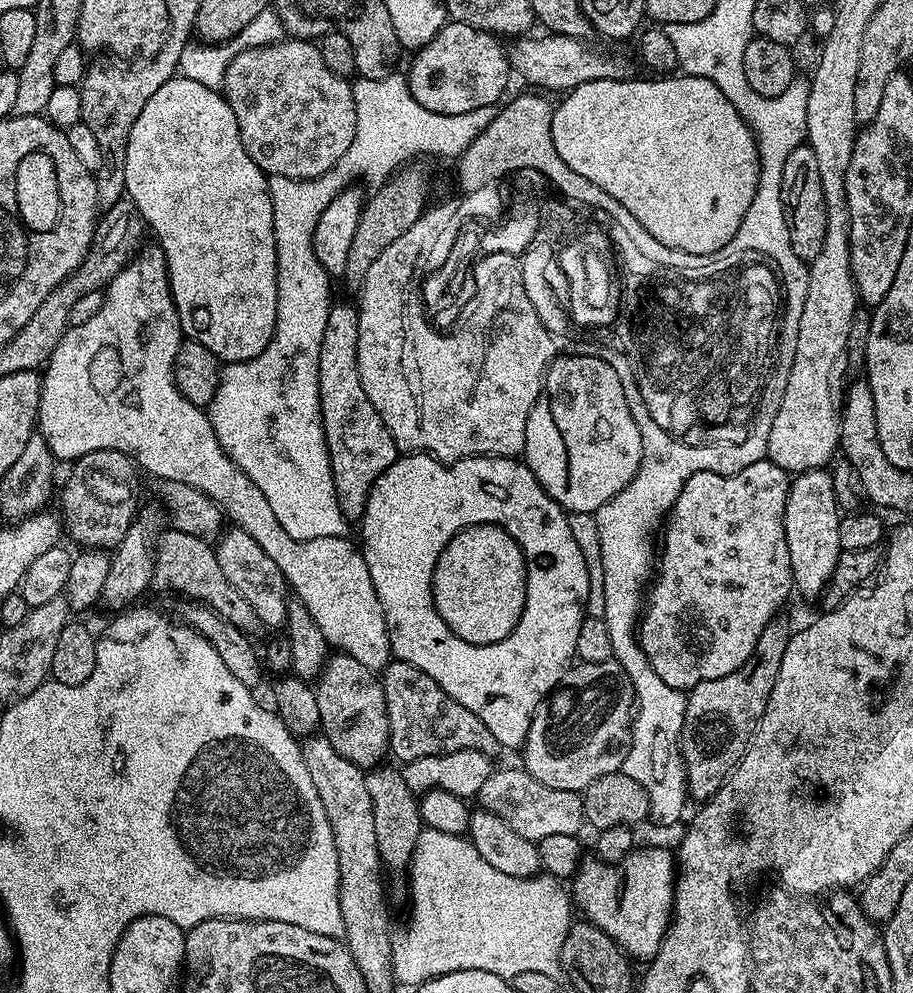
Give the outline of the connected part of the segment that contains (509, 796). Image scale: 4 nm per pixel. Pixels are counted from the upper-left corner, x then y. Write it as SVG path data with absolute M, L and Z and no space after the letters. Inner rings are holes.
M497 767L486 778L478 797L479 807L498 814L513 828L522 834L522 838L530 838L539 842L542 838L554 834L577 835L584 824L584 799L578 792L570 790L554 790L542 782L538 782L523 767Z

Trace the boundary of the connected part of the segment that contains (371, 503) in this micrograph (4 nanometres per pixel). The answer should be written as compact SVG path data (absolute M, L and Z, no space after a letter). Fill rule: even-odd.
M412 454L407 458L397 458L392 463L392 467L387 468L377 478L368 495L364 515L358 524L360 536L364 539L364 544L362 543L364 561L370 570L370 578L374 582L378 602L382 602L382 610L388 627L388 637L393 649L398 653L399 659L406 660L414 666L418 666L418 670L430 674L430 678L434 678L434 682L438 682L442 686L442 690L446 690L450 694L450 698L462 702L462 706L466 706L466 710L476 714L486 724L487 729L494 734L501 749L504 750L507 750L507 748L519 749L523 745L530 730L530 722L536 711L545 703L546 694L551 694L560 685L561 678L574 664L578 630L582 626L586 615L584 603L588 600L588 560L584 557L584 552L580 549L575 534L572 533L572 524L567 519L571 520L567 515L562 514L560 505L549 498L544 487L538 482L538 478L534 478L532 471L526 466L522 466L519 459L509 456L468 456L464 460L456 461L455 464L447 465L434 460L432 456ZM484 520L500 520L500 524L508 524L508 528L512 528L512 536L516 536L516 540L520 540L520 546L523 547L525 554L528 556L528 604L524 608L524 620L520 620L520 628L516 628L516 632L512 632L512 636L508 636L508 640L502 640L502 642L484 640L484 632L492 632L492 628L464 628L464 640L459 640L455 636L454 630L450 630L450 626L446 626L442 614L438 614L438 610L434 606L434 594L432 593L434 566L440 563L440 556L448 545L448 537L458 534L458 530L462 530L462 526L480 525Z

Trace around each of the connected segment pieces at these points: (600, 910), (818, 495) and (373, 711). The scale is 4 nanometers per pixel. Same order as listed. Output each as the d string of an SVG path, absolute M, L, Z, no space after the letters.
M648 848L645 852L635 851L623 863L624 876L619 867L610 866L599 858L581 859L580 868L570 881L570 892L574 897L577 909L584 911L583 919L587 923L598 926L598 930L607 933L608 937L629 957L645 956L651 958L656 955L660 943L668 932L668 925L672 923L672 901L676 895L677 861L664 848Z
M812 466L793 475L788 486L784 525L786 547L790 549L792 587L808 600L815 601L823 595L842 551L838 542L842 509L836 500L832 475L831 471Z
M345 652L329 655L320 671L319 679L314 684L318 702L320 722L319 731L327 738L334 750L342 754L342 758L352 760L362 769L368 770L377 762L383 761L389 755L388 722L386 714L386 698L381 677L373 669L362 666L358 658L350 658Z

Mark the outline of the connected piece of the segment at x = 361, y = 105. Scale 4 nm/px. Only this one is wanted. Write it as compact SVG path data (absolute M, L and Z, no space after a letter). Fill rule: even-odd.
M400 74L373 80L357 79L352 84L352 93L356 107L354 142L350 142L346 154L334 162L330 171L313 180L268 176L270 202L274 206L274 242L278 266L276 329L266 350L262 350L258 358L223 365L216 397L208 403L206 409L208 417L213 421L214 434L218 434L218 442L226 454L252 479L254 486L266 494L266 502L270 502L274 514L280 516L282 526L286 526L286 530L293 534L340 534L350 526L342 510L336 507L328 443L320 417L318 362L334 297L330 274L316 274L324 268L318 262L312 245L318 218L322 218L322 212L330 206L330 202L334 202L336 195L356 182L359 176L373 176L376 182L383 182L401 166L415 161L419 152L425 152L428 156L459 158L478 138L482 126L489 124L497 114L493 106L478 106L478 110L466 110L466 114L434 114L434 110L426 110L426 106L422 106L418 98L410 94L407 79Z

